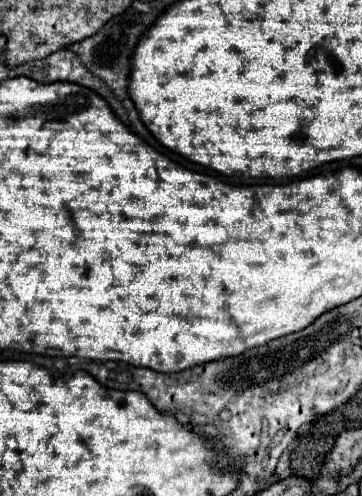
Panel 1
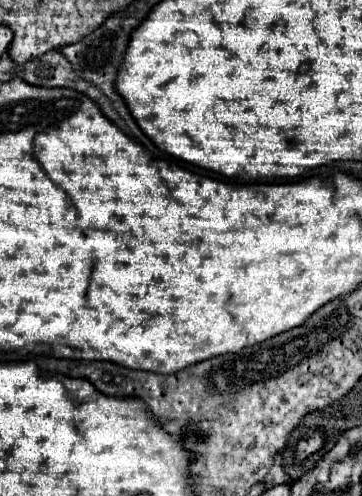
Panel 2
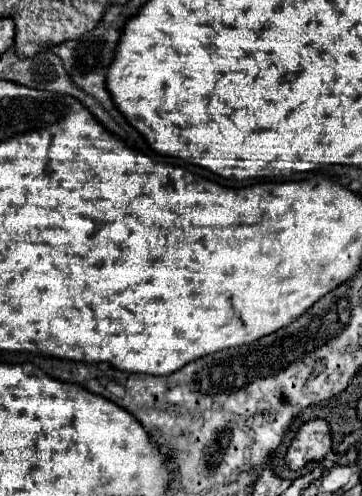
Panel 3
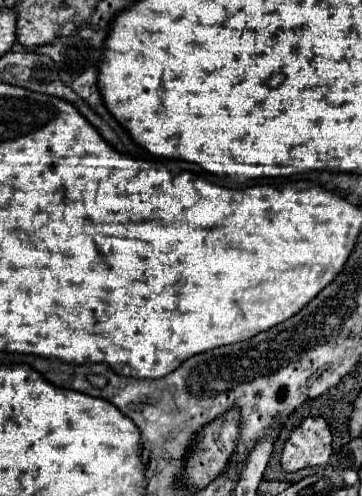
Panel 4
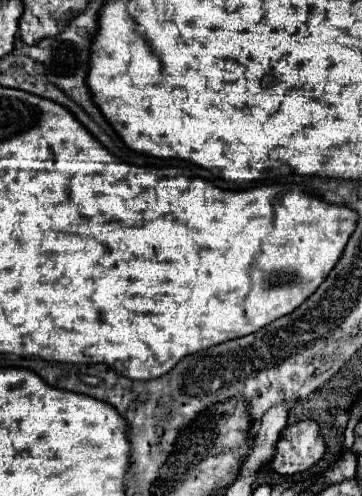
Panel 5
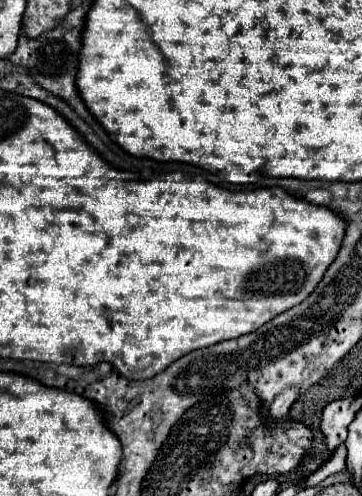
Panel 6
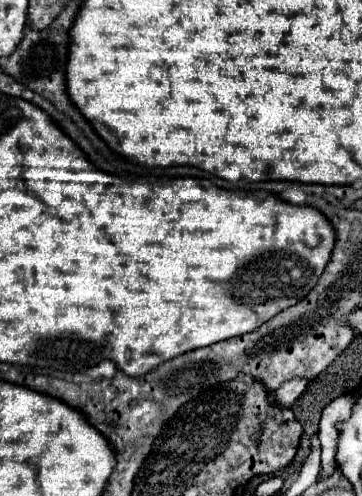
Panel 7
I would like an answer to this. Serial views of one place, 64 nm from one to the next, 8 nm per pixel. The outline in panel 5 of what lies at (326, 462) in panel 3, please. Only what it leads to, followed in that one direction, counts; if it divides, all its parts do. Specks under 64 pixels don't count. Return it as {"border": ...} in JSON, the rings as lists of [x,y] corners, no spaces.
{"border":[[[304,420],[294,426],[286,426],[280,432],[276,452],[268,464],[272,464],[274,472],[290,476],[312,468],[318,460],[322,460],[324,450],[326,444],[320,436],[318,424],[314,420]]]}

